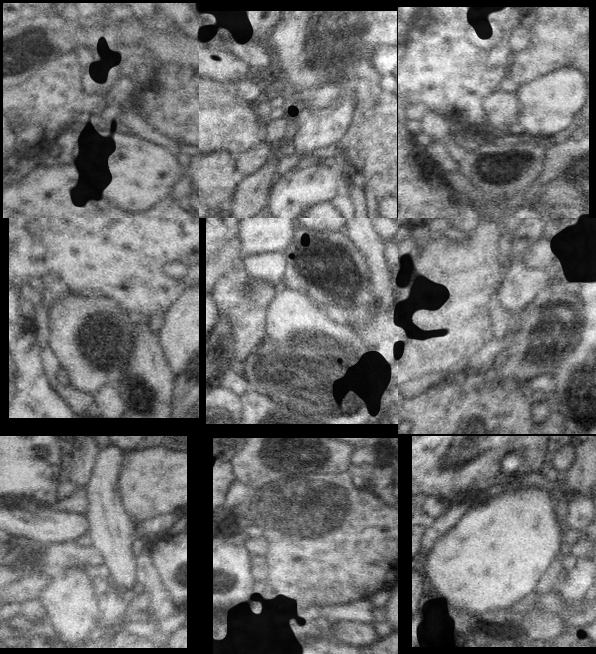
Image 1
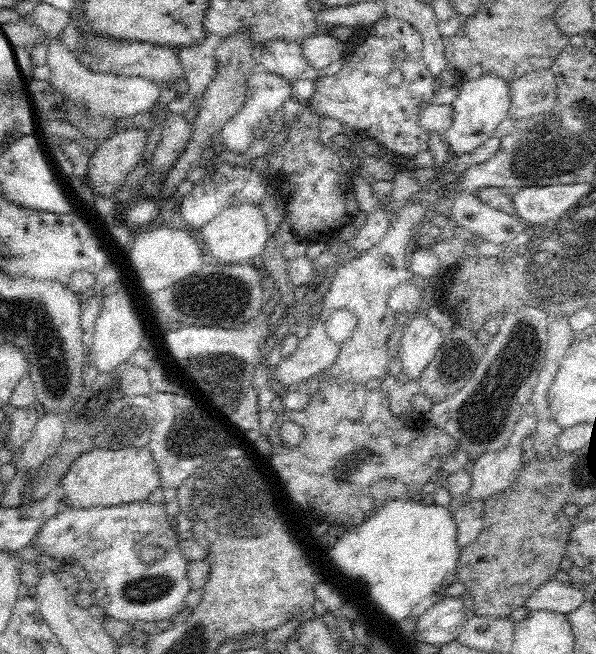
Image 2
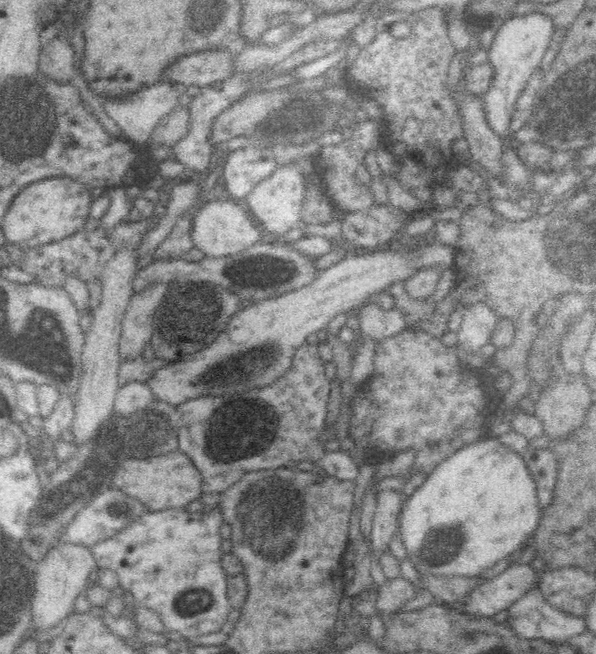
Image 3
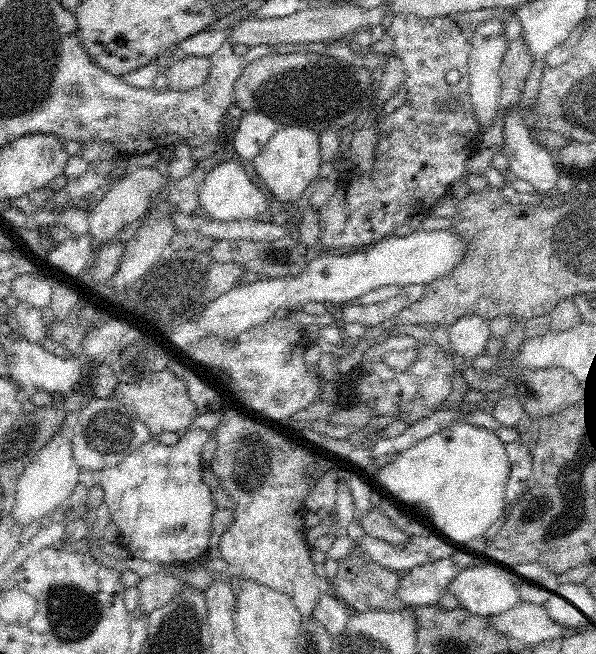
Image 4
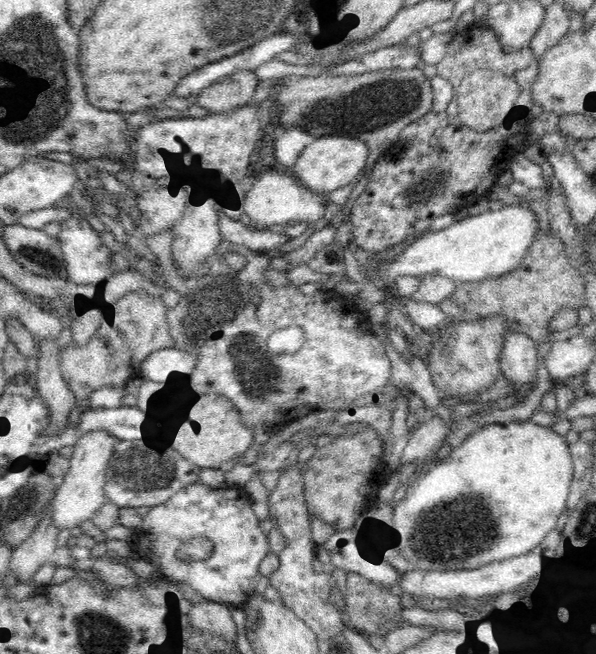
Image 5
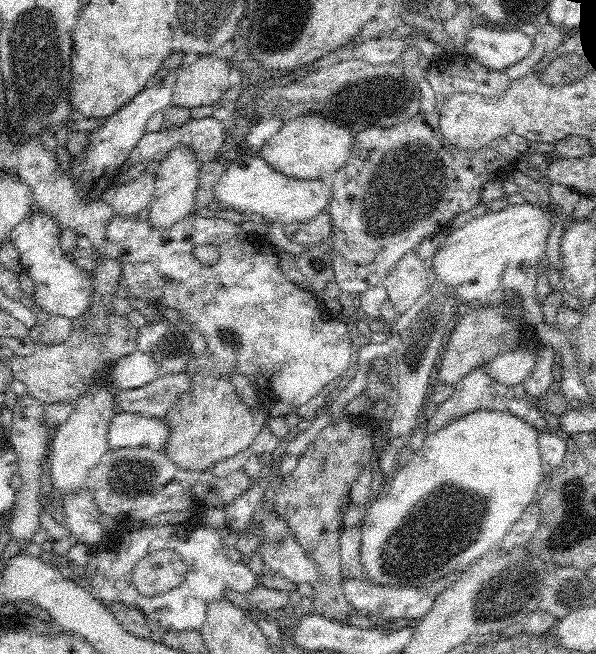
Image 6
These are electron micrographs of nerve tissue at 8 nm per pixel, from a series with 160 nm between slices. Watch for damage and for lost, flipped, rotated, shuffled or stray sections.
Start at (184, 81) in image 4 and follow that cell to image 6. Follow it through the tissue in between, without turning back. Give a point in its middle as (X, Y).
(202, 85)

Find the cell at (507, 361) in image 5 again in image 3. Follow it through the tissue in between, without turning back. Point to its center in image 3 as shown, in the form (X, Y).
(480, 320)

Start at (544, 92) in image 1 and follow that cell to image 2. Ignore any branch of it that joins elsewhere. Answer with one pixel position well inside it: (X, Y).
(482, 104)

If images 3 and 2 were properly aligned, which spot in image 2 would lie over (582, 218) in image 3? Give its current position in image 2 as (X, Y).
(558, 253)

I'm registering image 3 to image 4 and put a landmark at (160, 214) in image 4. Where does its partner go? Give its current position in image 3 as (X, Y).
(171, 249)

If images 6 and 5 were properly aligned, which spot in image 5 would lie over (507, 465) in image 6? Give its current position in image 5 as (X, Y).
(547, 466)

